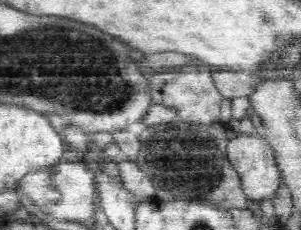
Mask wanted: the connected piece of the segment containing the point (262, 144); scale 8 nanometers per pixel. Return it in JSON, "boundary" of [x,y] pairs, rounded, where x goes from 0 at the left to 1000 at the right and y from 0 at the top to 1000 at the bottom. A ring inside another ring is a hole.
{"boundary":[[[867,574],[794,578],[754,622],[751,670],[801,778],[801,822],[824,865],[897,861],[934,804],[910,657]]]}

